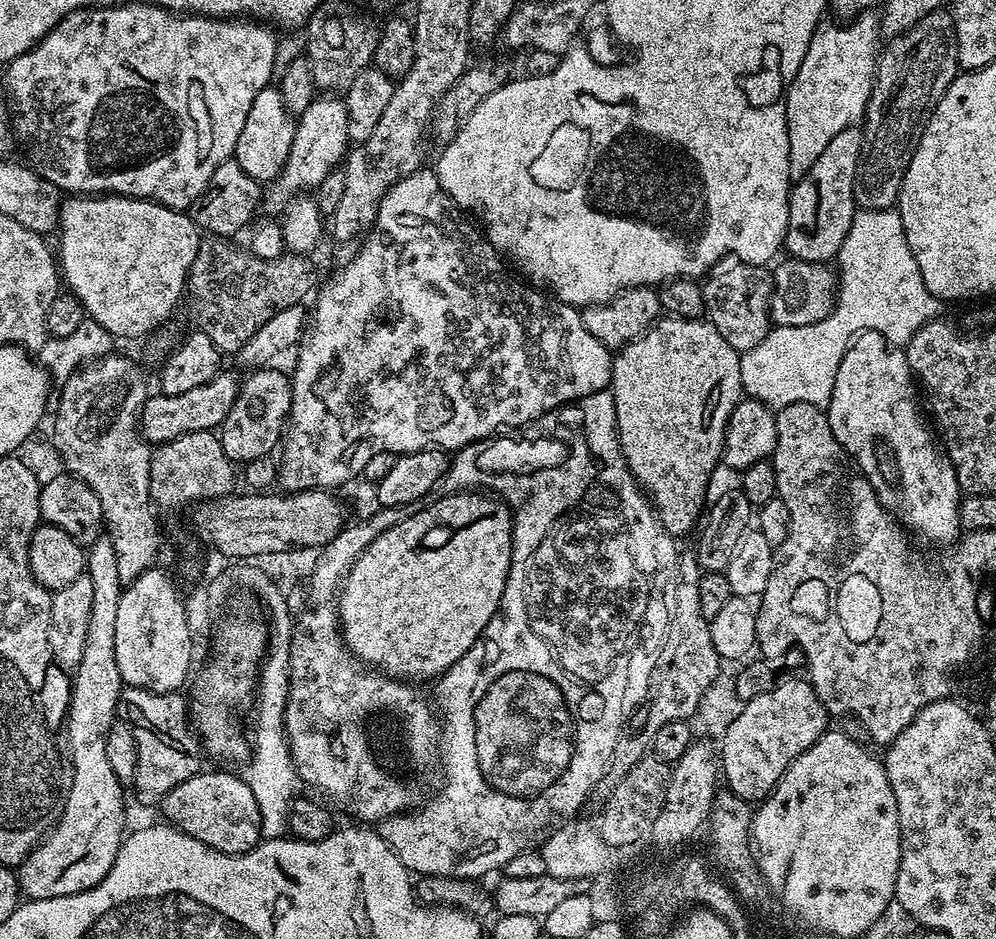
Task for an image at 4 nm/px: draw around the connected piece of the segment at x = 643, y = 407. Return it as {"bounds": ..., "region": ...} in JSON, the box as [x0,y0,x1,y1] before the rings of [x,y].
{"bounds":[610,318,742,538],"region":[[[664,318],[653,324],[652,329],[645,336],[639,336],[634,342],[630,342],[624,348],[615,353],[612,361],[612,382],[610,391],[614,398],[616,407],[616,428],[620,432],[620,448],[624,452],[624,457],[640,487],[645,493],[650,494],[653,508],[660,518],[661,526],[673,537],[680,538],[683,532],[688,532],[696,524],[696,519],[700,516],[700,511],[704,508],[704,495],[708,492],[708,483],[712,480],[712,471],[716,464],[721,463],[724,455],[724,439],[728,430],[728,419],[742,399],[742,389],[740,387],[740,353],[726,342],[722,334],[707,319],[682,320],[679,318]]]}

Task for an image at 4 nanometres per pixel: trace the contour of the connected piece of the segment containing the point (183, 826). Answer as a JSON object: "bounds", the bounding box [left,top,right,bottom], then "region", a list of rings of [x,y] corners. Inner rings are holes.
{"bounds":[158,770,262,856],"region":[[[201,770],[194,778],[186,778],[186,782],[174,786],[174,790],[160,801],[158,811],[171,827],[198,838],[198,842],[227,856],[251,852],[262,840],[258,802],[243,775],[237,773],[235,776],[232,772]]]}

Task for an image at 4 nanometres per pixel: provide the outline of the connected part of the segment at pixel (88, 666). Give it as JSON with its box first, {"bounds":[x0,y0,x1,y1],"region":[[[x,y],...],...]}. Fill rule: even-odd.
{"bounds":[18,534,126,900],"region":[[[101,534],[87,549],[86,575],[94,582],[94,606],[90,606],[90,626],[86,626],[82,662],[74,670],[70,684],[72,701],[66,704],[72,785],[56,827],[18,866],[20,890],[28,900],[73,896],[102,883],[126,839],[123,800],[126,788],[106,759],[106,734],[117,719],[122,691],[118,658],[114,658],[114,626],[118,619],[122,585],[118,578],[114,542],[106,534]]]}

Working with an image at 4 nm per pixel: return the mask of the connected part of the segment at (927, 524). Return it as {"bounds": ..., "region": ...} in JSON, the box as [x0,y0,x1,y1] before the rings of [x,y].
{"bounds":[826,332,962,545],"region":[[[861,332],[846,350],[834,378],[834,390],[826,405],[830,430],[834,430],[834,438],[838,438],[855,467],[857,464],[864,471],[863,479],[875,490],[880,505],[888,513],[903,521],[909,529],[912,527],[918,535],[925,536],[932,544],[955,545],[962,536],[959,516],[962,493],[945,449],[938,440],[936,445],[916,405],[916,392],[912,384],[914,373],[908,365],[907,355],[897,345],[891,344],[887,336],[877,332]]]}

